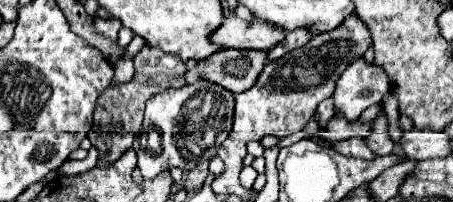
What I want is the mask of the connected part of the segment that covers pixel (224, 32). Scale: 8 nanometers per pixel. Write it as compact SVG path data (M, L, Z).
M225 18L217 32L209 36L209 40L221 48L255 48L255 50L269 50L271 46L279 44L283 40L283 30L253 18L251 22L245 22L241 18Z

